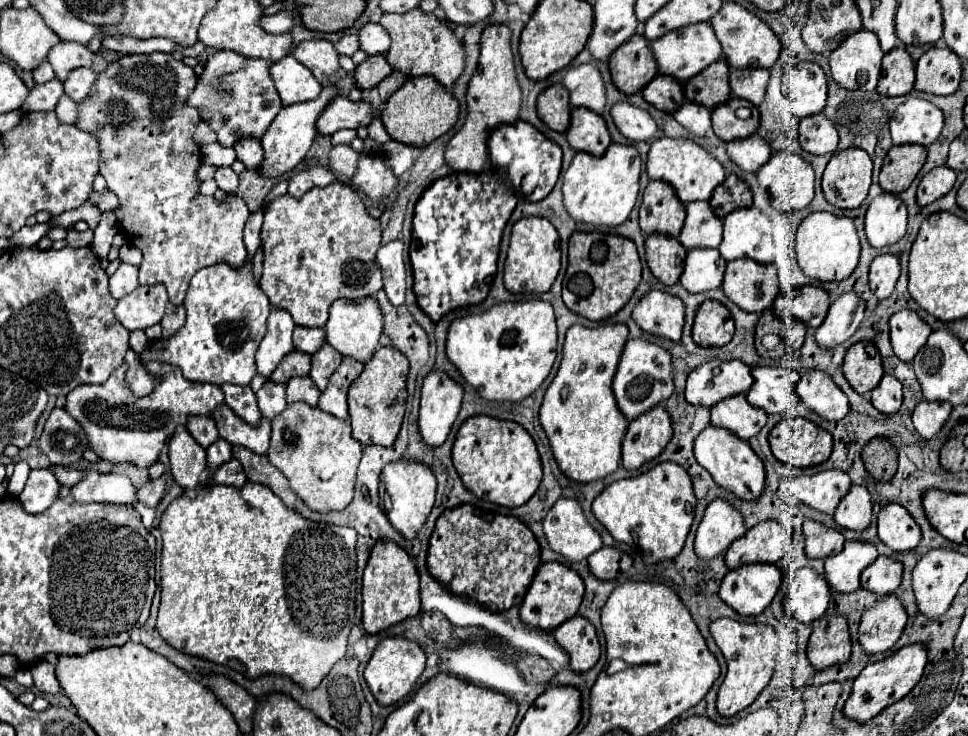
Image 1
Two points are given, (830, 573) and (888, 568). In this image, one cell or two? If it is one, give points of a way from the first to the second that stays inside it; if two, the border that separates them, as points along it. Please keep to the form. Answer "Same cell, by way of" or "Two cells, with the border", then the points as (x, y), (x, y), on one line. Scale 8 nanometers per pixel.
Two cells, with the border (860, 587), (861, 572), (863, 572), (863, 570), (869, 564), (871, 564), (871, 562), (874, 562), (877, 559), (877, 556), (879, 555)

